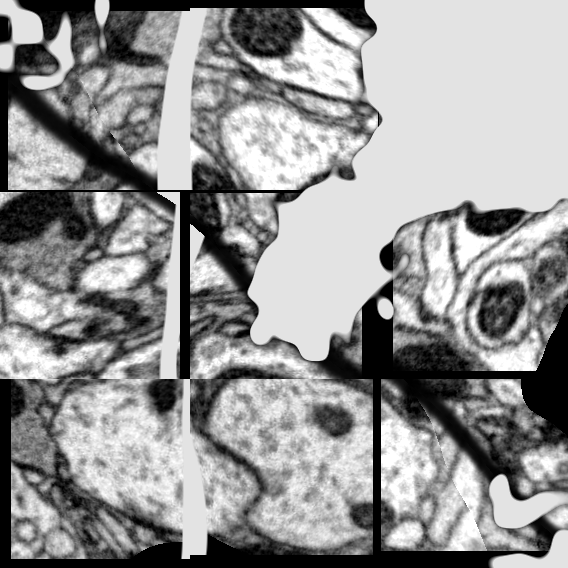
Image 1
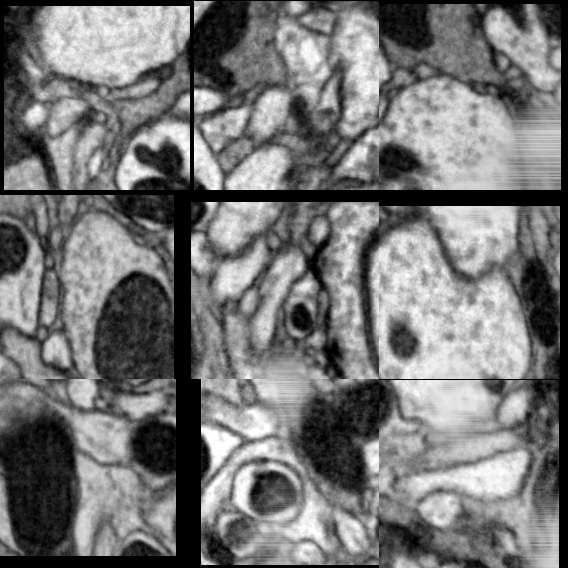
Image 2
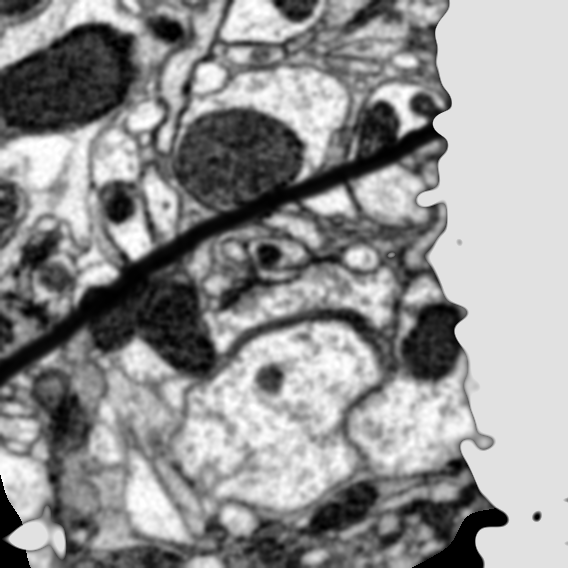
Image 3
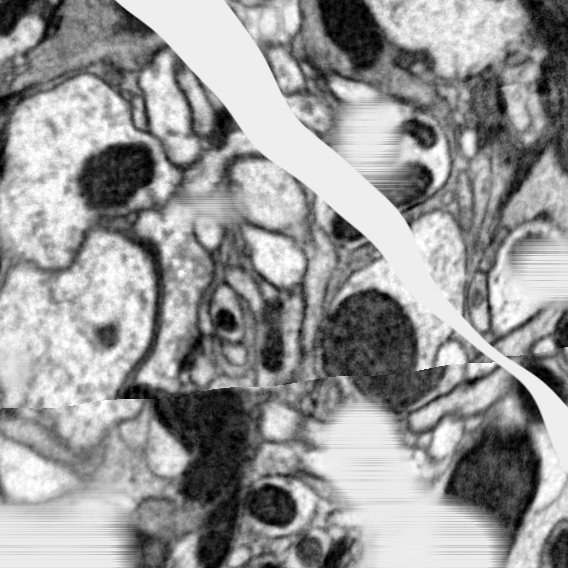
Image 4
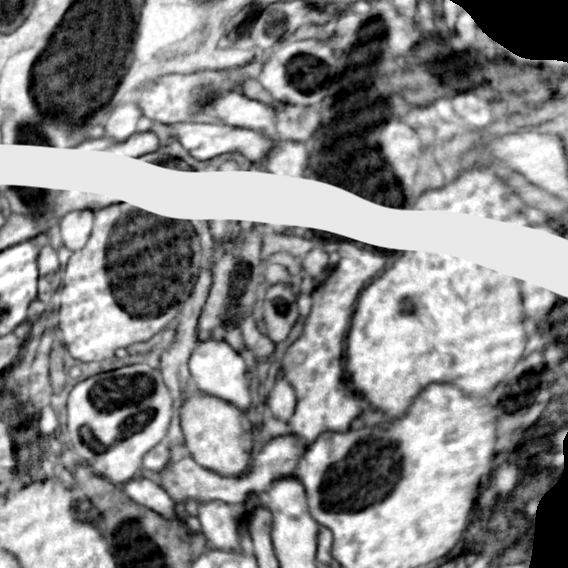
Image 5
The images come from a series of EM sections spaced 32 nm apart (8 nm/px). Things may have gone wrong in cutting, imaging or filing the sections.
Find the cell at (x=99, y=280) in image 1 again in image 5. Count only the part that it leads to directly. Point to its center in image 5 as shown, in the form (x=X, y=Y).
(x=218, y=522)

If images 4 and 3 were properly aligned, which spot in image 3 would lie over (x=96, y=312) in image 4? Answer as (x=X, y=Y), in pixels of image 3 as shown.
(x=293, y=389)

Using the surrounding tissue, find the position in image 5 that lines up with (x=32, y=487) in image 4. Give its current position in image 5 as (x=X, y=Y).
(x=531, y=147)

